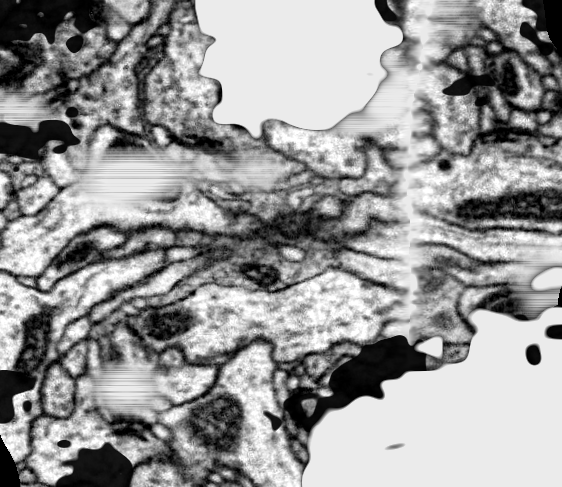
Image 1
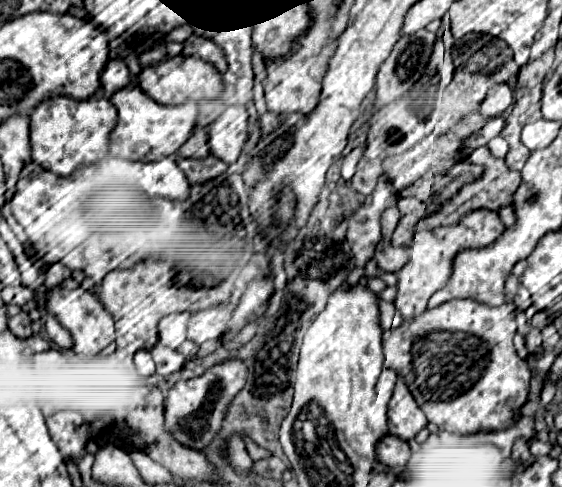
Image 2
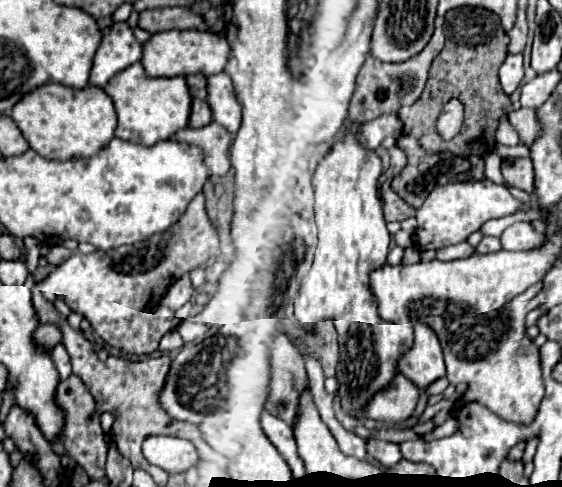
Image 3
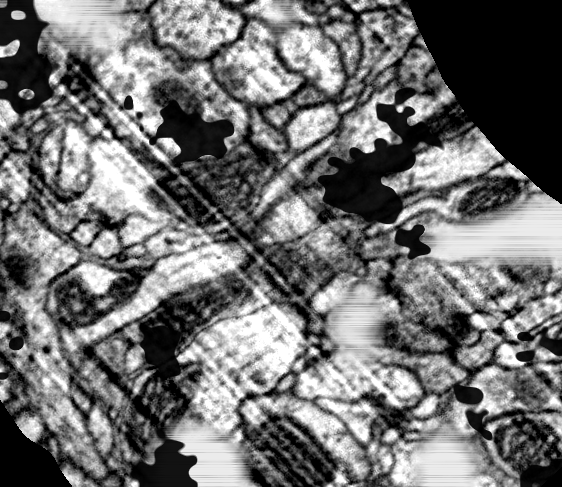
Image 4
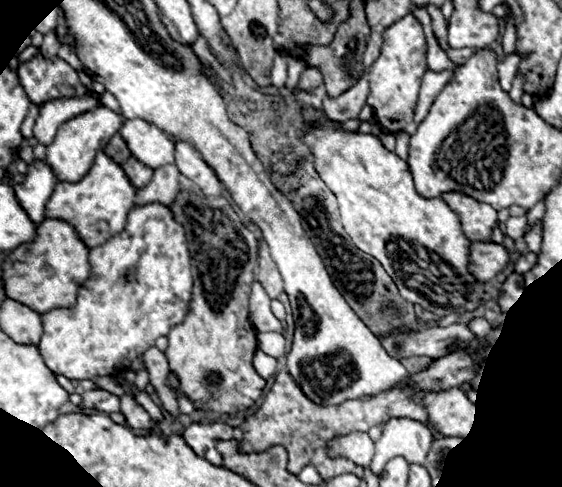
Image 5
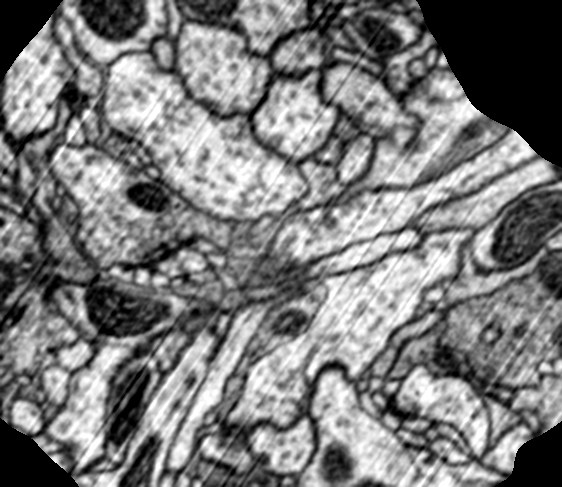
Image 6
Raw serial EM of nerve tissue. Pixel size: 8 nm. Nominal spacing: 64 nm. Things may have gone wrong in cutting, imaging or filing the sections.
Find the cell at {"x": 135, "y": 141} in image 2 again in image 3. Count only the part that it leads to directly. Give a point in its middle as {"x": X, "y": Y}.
{"x": 147, "y": 110}

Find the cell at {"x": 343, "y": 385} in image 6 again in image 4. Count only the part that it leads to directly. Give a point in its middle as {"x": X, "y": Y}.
{"x": 295, "y": 462}

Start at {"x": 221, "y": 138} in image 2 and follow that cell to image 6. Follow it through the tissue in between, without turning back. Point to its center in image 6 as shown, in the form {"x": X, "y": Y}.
{"x": 356, "y": 156}

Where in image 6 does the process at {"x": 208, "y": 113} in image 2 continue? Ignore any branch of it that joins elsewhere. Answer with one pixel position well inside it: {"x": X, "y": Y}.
{"x": 345, "y": 131}

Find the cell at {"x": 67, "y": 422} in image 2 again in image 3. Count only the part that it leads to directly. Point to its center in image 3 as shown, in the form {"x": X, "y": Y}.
{"x": 85, "y": 438}

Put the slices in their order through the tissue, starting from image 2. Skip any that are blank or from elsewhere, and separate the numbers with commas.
2, 4, 5, 3, 1, 6

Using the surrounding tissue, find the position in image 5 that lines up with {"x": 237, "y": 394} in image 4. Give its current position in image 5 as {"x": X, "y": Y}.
{"x": 416, "y": 204}

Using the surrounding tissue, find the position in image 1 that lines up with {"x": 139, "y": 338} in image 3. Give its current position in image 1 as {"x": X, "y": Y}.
{"x": 158, "y": 103}

